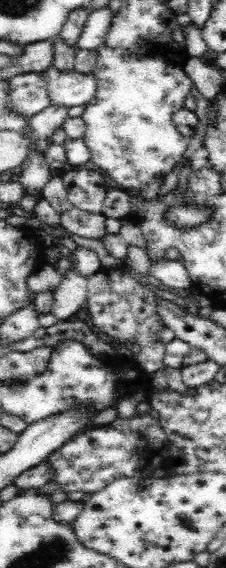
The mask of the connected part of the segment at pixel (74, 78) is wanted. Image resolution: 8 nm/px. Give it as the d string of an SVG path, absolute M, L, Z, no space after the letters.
M51 66L44 74L48 76L48 92L54 105L76 107L94 99L98 91L98 78L94 72L83 74L78 71L60 73Z

